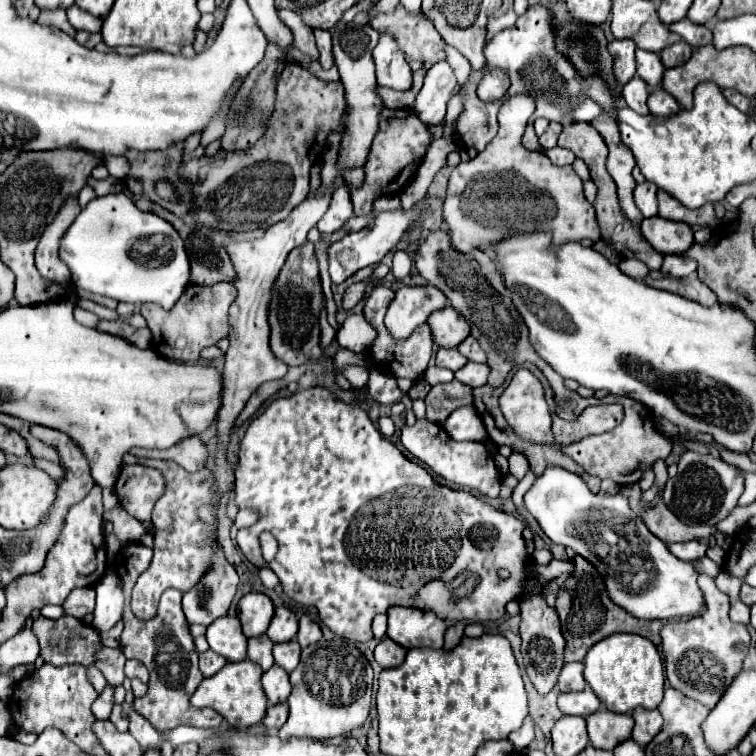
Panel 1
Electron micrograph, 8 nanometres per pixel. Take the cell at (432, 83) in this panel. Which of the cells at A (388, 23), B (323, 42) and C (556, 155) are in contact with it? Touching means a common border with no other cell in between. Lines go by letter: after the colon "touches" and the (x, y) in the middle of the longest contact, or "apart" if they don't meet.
A: touches (436, 62)
B: apart
C: apart

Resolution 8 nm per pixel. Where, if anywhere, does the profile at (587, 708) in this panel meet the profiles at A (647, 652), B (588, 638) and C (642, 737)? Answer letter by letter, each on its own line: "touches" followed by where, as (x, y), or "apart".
A: touches (595, 694)
B: apart
C: apart

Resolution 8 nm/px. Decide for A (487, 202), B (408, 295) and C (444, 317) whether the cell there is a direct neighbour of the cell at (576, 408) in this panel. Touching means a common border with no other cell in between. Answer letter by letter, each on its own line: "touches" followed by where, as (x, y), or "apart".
A: touches (453, 244)
B: touches (440, 291)
C: touches (462, 317)

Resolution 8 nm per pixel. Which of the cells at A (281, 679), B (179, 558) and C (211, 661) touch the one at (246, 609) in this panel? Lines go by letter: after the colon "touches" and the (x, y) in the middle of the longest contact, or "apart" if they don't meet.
A: apart
B: apart
C: apart

